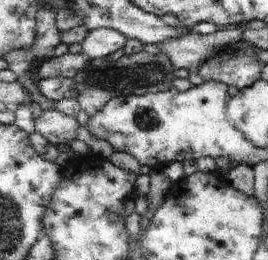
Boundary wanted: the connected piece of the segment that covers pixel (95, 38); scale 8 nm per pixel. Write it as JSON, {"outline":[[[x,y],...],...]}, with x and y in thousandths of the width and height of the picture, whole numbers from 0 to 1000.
{"outline":[[[399,108],[351,112],[310,162],[310,200],[336,223],[410,215],[474,173],[481,146],[448,119]]]}

